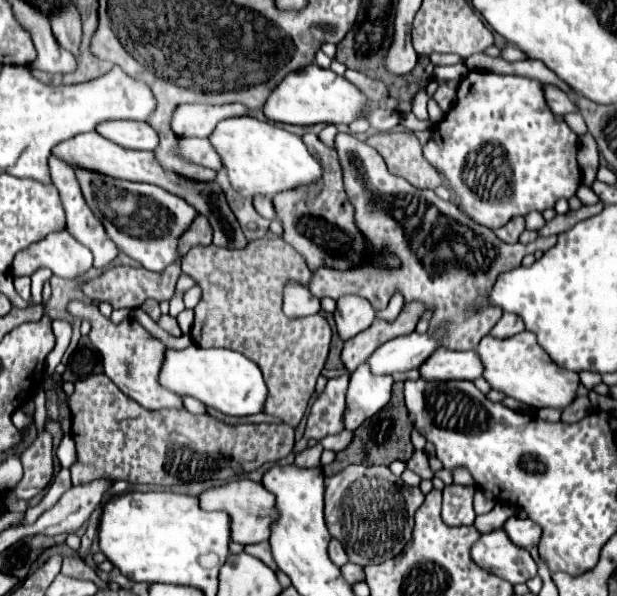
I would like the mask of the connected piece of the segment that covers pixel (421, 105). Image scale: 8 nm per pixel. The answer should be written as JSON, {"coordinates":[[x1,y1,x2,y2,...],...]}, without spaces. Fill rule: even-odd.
{"coordinates":[[421,89,417,93,417,97,415,97,415,103,413,103,413,113,421,121,427,121,429,119,429,115,427,115,427,101,429,101,429,97,427,97,425,89]]}

